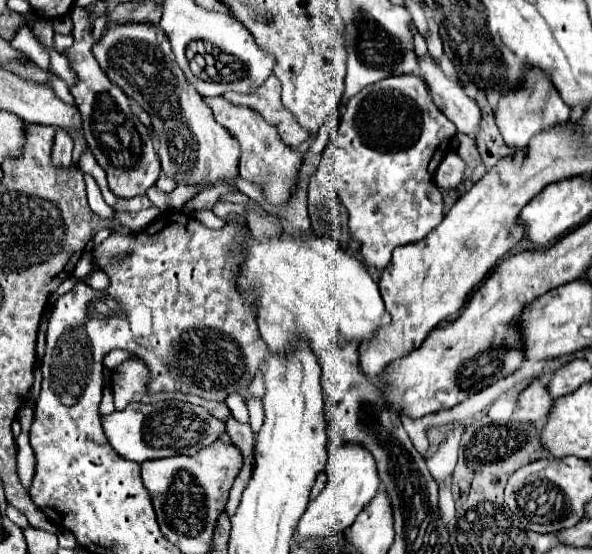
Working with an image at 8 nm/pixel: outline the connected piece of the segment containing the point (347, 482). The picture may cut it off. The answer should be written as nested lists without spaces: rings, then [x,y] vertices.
[[[327,444],[327,464],[325,464],[327,482],[321,494],[309,502],[305,514],[297,524],[297,538],[313,538],[313,536],[331,536],[333,530],[349,528],[357,514],[373,500],[379,492],[379,472],[375,470],[375,458],[363,450],[363,446],[333,446]]]

